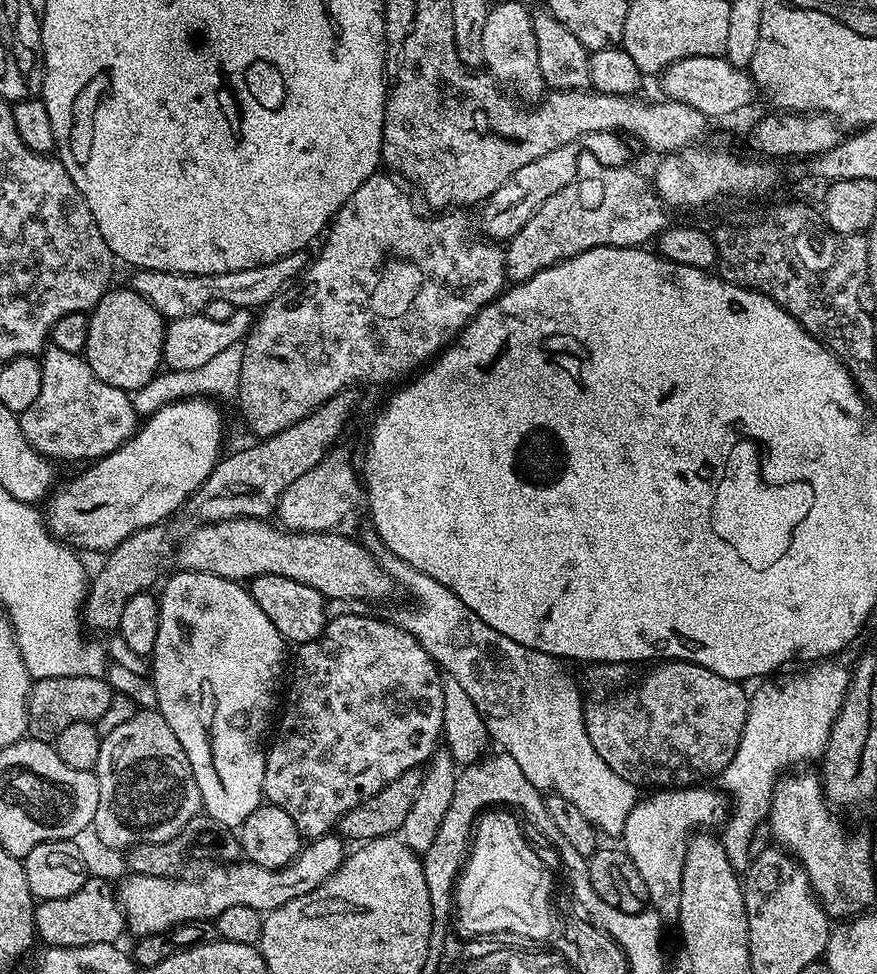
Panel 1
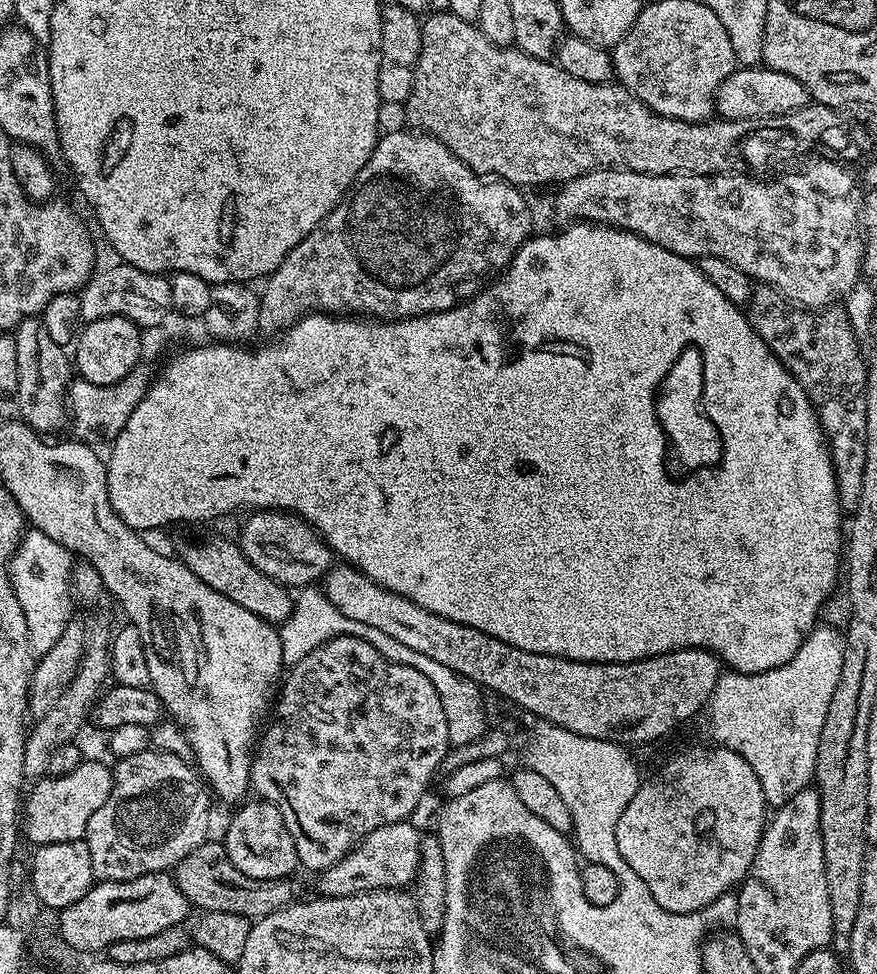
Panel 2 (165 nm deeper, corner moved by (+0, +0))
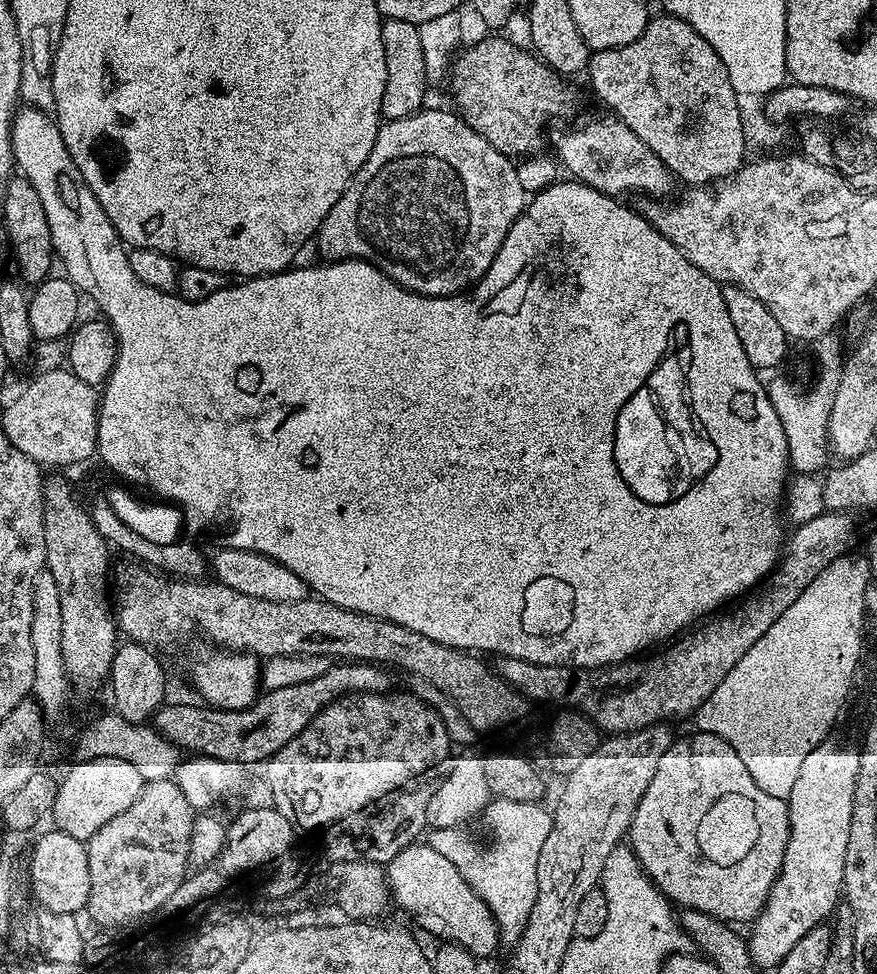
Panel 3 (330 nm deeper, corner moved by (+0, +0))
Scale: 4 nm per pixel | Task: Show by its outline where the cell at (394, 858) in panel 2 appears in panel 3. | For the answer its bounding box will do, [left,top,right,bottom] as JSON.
[386,843,502,958]

